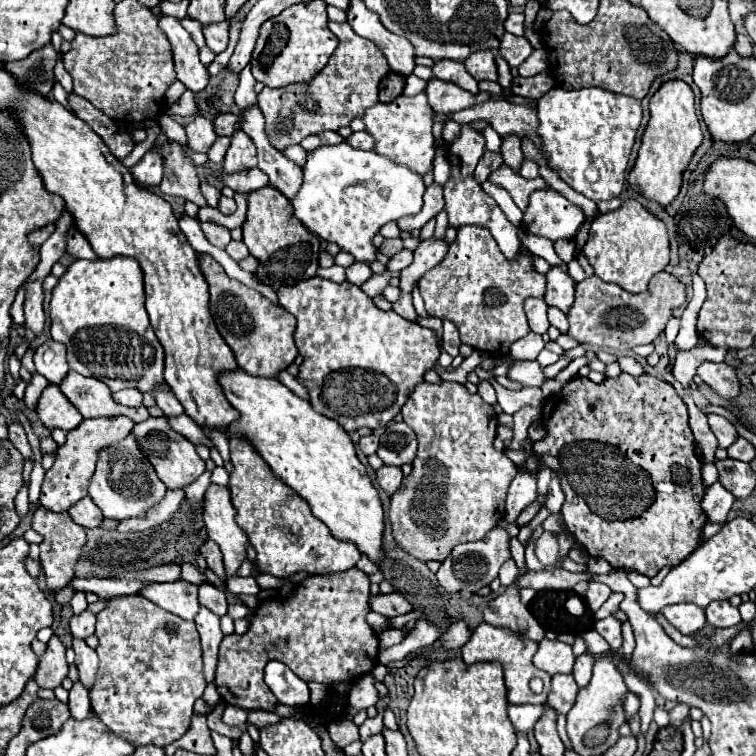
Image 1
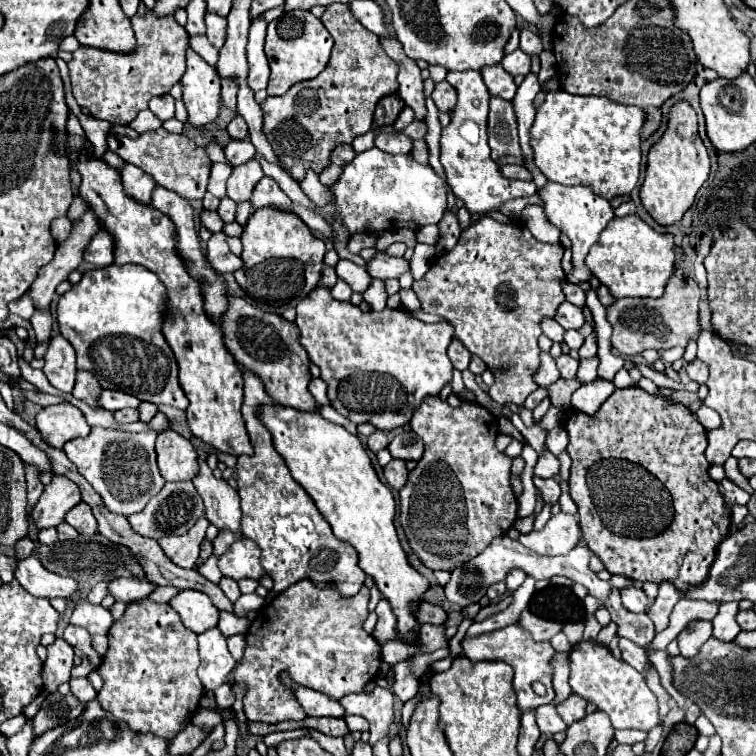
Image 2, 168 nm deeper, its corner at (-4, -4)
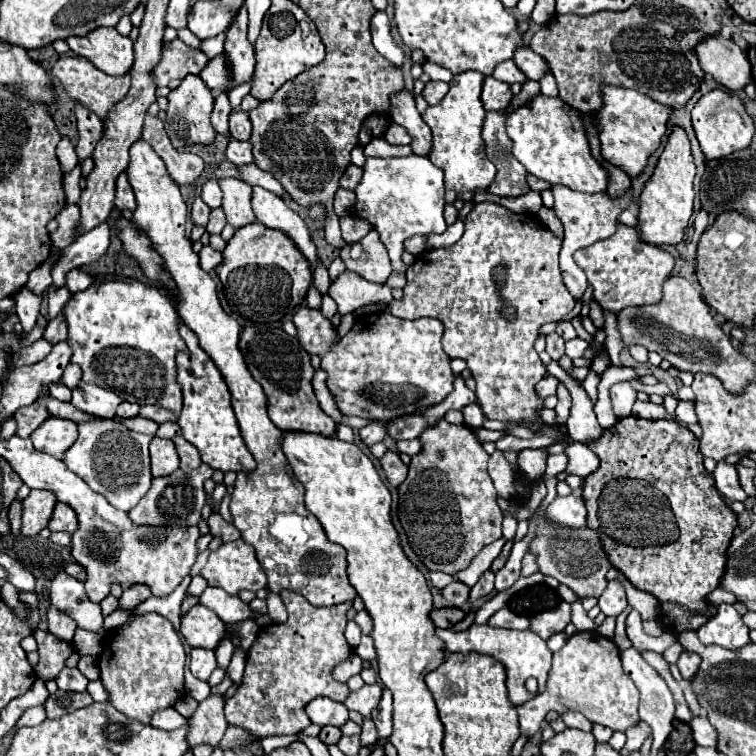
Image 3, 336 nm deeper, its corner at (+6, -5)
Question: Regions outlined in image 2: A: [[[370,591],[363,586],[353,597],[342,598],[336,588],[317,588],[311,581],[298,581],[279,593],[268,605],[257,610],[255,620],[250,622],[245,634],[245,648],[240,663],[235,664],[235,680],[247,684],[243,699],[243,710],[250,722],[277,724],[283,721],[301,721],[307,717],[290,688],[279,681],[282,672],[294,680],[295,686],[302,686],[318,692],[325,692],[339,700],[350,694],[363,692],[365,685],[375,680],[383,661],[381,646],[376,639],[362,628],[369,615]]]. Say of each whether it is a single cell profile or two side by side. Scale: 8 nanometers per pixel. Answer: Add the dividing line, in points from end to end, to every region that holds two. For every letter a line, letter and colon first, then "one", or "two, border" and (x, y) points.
A: one

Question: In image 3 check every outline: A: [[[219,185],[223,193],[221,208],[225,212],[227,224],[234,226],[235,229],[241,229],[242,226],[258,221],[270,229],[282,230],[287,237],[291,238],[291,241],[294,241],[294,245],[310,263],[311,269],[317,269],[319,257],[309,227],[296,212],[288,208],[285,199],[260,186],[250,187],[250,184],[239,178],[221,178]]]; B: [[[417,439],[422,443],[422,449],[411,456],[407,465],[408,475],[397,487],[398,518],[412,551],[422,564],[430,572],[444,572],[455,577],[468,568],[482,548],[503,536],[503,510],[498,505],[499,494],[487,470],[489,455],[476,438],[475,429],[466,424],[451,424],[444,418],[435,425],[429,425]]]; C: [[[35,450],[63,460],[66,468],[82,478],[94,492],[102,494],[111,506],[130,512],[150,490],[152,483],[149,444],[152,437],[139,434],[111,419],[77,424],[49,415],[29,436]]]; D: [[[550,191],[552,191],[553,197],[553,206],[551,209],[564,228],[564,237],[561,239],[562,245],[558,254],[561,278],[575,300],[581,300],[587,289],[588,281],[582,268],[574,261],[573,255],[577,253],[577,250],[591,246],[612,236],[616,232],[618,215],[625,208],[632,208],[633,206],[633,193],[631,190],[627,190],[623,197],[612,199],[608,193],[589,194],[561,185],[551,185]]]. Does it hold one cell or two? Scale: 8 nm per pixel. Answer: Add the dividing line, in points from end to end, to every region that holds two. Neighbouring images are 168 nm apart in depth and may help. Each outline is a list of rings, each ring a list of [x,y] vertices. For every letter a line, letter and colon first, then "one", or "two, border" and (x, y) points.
A: two, border (252, 187), (250, 204), (256, 220)
B: one
C: two, border (78, 424), (77, 437), (65, 450), (61, 458)
D: one

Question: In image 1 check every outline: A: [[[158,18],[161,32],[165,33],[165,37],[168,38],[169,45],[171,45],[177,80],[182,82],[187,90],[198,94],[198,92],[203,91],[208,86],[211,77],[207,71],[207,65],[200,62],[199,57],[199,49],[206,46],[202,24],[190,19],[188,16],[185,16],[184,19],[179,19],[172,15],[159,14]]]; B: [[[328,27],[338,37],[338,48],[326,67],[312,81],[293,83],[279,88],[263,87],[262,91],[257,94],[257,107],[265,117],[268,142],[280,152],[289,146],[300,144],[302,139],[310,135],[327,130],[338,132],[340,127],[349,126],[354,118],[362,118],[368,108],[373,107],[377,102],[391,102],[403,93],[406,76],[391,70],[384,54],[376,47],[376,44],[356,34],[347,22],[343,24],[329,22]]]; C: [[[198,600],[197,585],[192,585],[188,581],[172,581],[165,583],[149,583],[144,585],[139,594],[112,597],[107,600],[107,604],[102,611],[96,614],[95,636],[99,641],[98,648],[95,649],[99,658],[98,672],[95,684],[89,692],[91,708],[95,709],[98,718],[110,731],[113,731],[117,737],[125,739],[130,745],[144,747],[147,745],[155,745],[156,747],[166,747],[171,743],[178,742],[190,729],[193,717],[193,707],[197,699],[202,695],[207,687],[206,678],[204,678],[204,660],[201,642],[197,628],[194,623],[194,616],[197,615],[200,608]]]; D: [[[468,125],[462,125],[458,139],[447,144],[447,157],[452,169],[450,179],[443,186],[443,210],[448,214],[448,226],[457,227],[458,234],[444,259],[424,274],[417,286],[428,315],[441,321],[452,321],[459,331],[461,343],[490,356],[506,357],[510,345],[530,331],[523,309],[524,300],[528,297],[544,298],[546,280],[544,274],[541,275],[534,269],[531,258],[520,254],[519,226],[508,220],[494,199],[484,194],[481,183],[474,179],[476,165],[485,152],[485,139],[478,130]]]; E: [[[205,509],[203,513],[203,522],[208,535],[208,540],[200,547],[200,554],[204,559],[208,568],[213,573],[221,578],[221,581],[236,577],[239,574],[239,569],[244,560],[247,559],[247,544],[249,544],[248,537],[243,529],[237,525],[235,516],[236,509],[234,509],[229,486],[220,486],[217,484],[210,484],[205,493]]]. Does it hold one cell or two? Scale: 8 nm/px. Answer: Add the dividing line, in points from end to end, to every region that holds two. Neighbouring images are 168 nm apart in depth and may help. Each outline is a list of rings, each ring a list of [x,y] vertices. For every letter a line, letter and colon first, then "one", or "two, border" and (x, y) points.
A: two, border (181, 19), (181, 25), (199, 48)
B: two, border (391, 70), (379, 81), (379, 101)
C: two, border (139, 593), (162, 608), (192, 620)
D: two, border (456, 226), (484, 226), (508, 260), (515, 260), (519, 253)
E: two, border (209, 538), (219, 547), (225, 579)

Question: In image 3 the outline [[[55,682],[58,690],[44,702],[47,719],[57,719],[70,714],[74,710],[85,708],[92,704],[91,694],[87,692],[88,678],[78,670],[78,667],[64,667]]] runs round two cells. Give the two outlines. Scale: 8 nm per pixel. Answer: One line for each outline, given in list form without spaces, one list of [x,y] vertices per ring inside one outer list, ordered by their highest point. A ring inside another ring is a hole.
[[[64,667],[56,677],[55,682],[59,690],[81,693],[87,691],[89,680],[78,670],[78,667]]]
[[[58,689],[54,694],[48,695],[48,699],[43,706],[47,719],[57,719],[62,715],[74,712],[74,710],[85,708],[92,703],[91,694],[87,691],[77,693]]]

